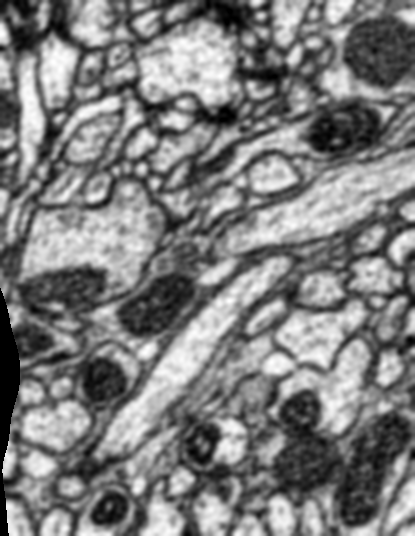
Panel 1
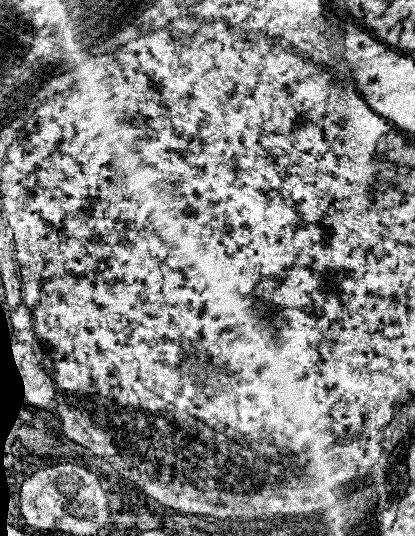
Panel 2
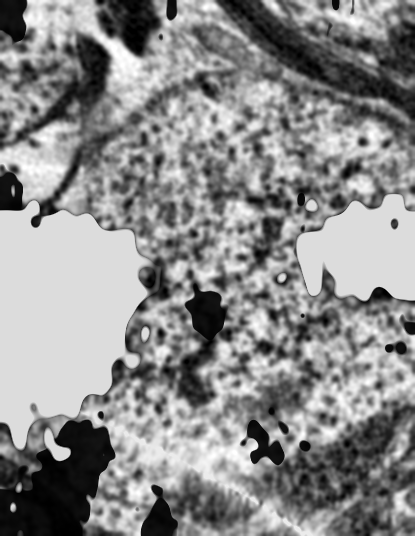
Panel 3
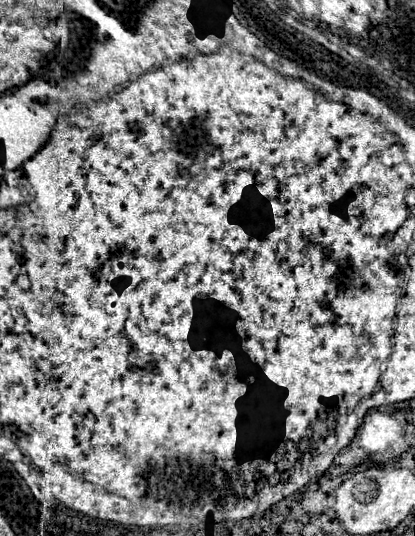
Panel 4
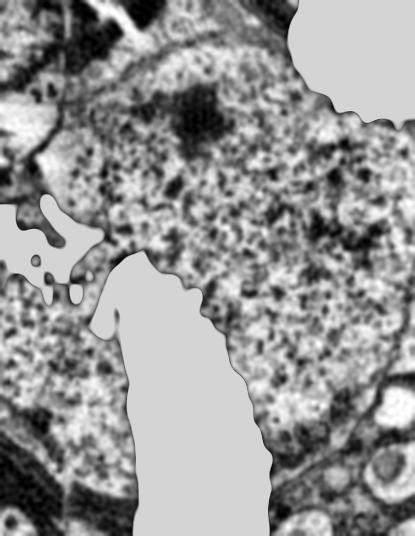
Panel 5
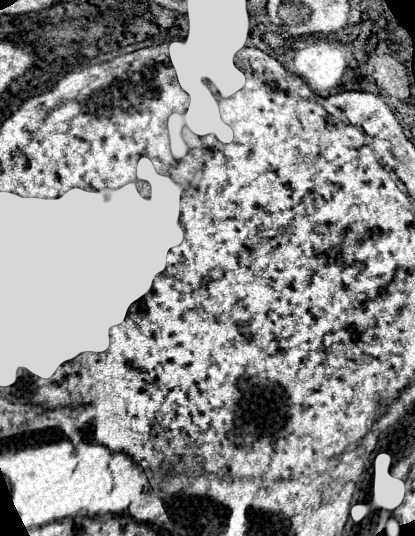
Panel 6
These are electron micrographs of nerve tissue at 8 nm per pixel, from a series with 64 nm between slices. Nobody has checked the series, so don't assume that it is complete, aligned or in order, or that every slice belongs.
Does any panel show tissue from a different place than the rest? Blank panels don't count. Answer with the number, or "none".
1

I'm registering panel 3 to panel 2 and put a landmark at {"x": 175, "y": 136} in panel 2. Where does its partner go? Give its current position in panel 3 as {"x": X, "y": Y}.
{"x": 261, "y": 184}

